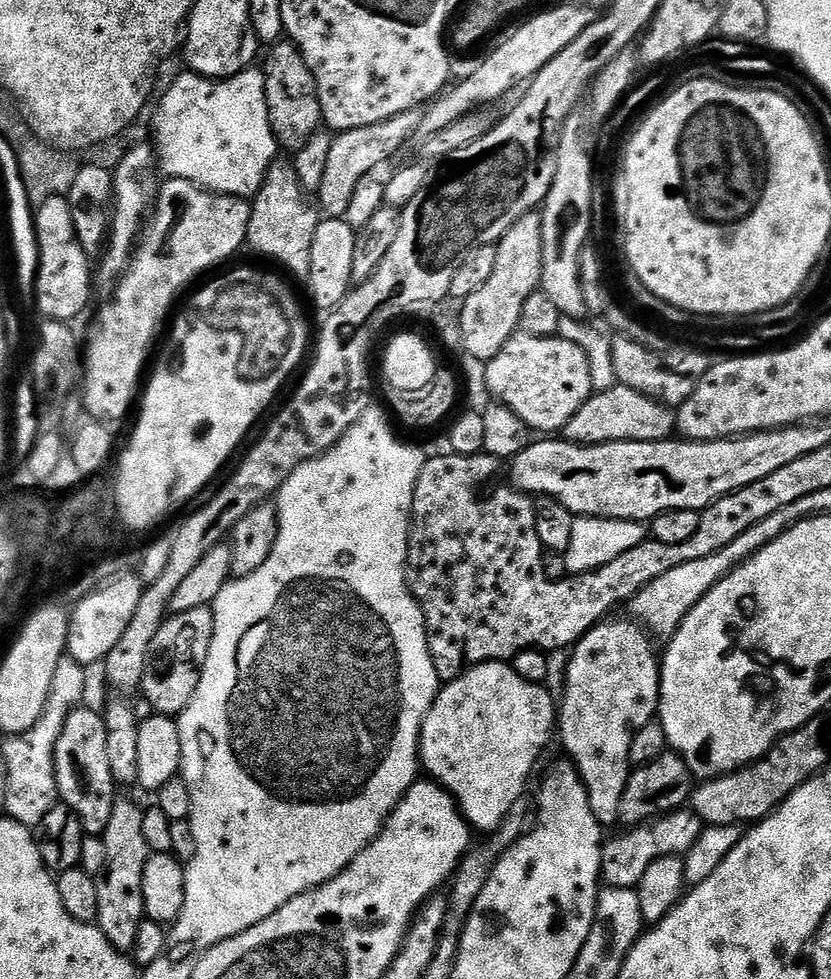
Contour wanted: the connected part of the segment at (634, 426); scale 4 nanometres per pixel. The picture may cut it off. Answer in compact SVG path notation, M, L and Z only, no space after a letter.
M617 384L605 392L596 392L570 418L570 422L562 429L562 436L574 444L617 444L633 440L634 442L658 442L667 440L676 432L676 414L666 404L646 398L646 394L638 394L638 390L630 390Z

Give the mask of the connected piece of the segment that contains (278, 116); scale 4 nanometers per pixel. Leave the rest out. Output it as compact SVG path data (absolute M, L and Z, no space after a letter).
M287 38L277 40L265 52L268 53L264 56L262 71L272 133L283 151L285 148L288 154L295 154L322 128L324 115L316 93L314 74L310 74L310 66L306 66L306 58L302 58L298 46Z

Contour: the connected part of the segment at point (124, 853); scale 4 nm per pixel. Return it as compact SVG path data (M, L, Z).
M117 799L110 810L110 826L106 826L102 837L106 846L106 866L102 866L100 875L96 877L98 886L96 924L101 934L118 951L125 954L131 953L134 938L138 936L138 926L146 919L142 898L142 870L146 870L150 853L146 846L146 838L142 835L144 813L145 809L139 808L134 801Z

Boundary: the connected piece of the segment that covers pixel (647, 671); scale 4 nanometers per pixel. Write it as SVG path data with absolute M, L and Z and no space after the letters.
M608 618L603 622L596 624L589 630L579 642L571 649L572 657L568 660L568 669L564 672L564 697L558 700L558 740L560 736L560 744L564 747L563 755L575 766L578 774L582 778L582 782L586 786L586 794L590 802L590 810L594 810L594 818L601 826L608 824L616 824L620 819L620 803L622 802L622 790L626 790L626 782L628 776L632 773L633 764L630 762L630 746L634 743L634 734L638 734L638 730L642 730L642 726L646 726L651 720L657 719L658 709L660 707L660 665L661 657L658 655L658 648L652 645L653 637L647 628L635 619L628 620L612 620L616 618Z

